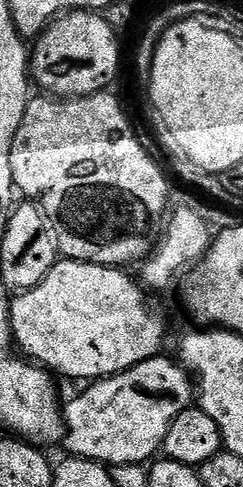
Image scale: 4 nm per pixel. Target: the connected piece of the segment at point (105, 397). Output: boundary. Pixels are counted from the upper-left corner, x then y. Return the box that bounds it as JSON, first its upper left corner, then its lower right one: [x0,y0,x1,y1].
[62,355,194,468]

